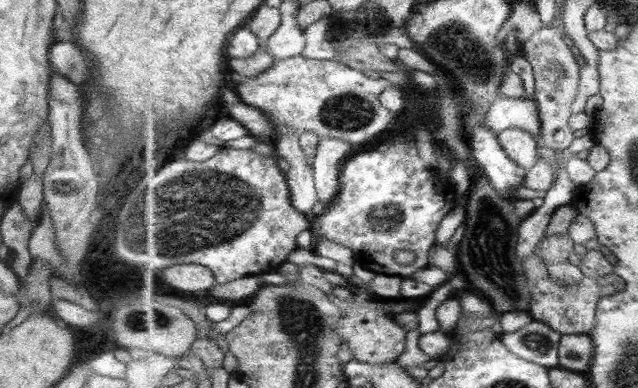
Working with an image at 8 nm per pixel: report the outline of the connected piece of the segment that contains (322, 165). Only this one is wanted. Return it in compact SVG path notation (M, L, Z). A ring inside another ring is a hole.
M321 138L318 153L314 157L312 167L318 190L318 201L331 207L340 193L343 158L353 148L350 142L338 138Z

